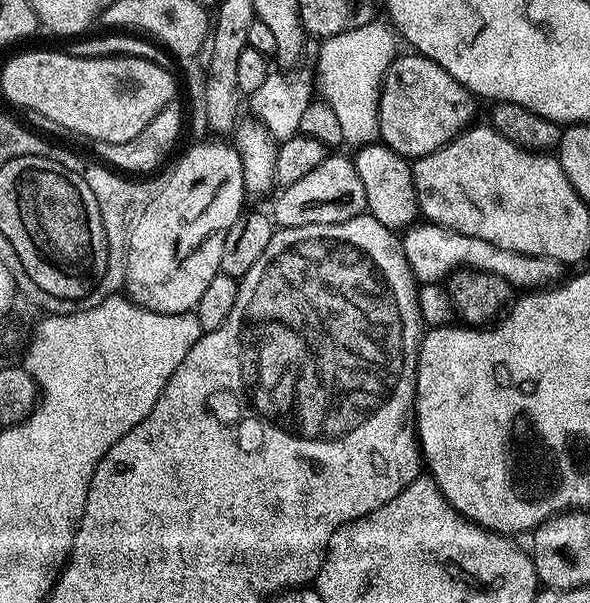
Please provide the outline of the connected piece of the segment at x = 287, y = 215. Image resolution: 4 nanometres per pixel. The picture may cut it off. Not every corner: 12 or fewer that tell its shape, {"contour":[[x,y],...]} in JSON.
{"contour":[[329,154],[276,199],[277,228],[365,214],[351,158]]}

